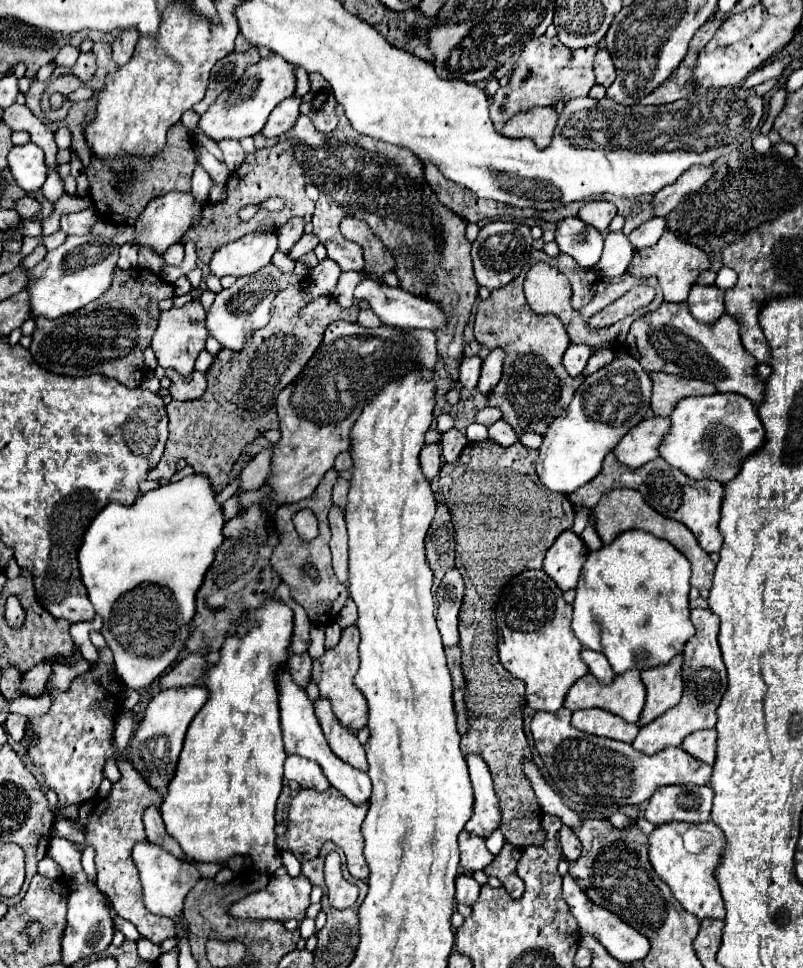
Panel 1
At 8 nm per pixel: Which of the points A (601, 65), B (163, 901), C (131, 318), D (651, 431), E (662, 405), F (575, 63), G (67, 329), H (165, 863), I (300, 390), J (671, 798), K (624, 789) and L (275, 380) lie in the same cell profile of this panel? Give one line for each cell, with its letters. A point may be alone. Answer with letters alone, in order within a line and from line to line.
A
B H
C G
D
E
F
I
J
K
L

